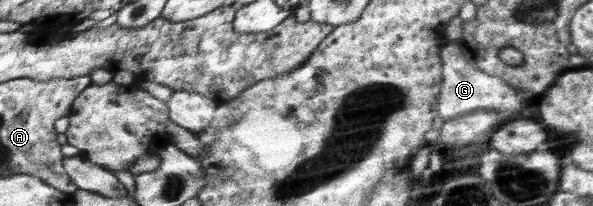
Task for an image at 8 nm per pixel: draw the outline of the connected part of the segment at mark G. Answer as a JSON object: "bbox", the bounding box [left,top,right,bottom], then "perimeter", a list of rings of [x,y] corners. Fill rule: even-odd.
{"bbox":[437,41,526,120],"perimeter":[[[449,41],[444,44],[442,50],[443,62],[443,90],[444,96],[439,98],[439,109],[437,113],[442,120],[452,120],[466,113],[474,113],[476,109],[494,110],[494,112],[518,112],[526,108],[526,102],[518,102],[516,90],[504,79],[496,75],[488,74],[476,68],[474,64],[468,64],[462,48],[459,44]]]}

